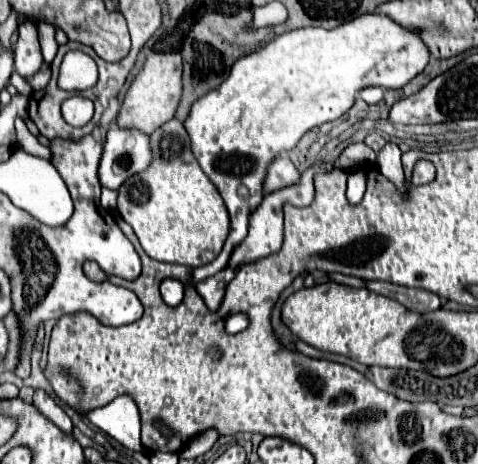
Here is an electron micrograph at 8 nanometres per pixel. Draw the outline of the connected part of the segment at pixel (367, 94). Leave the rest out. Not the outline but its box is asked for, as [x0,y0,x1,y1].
[361,87,383,103]

